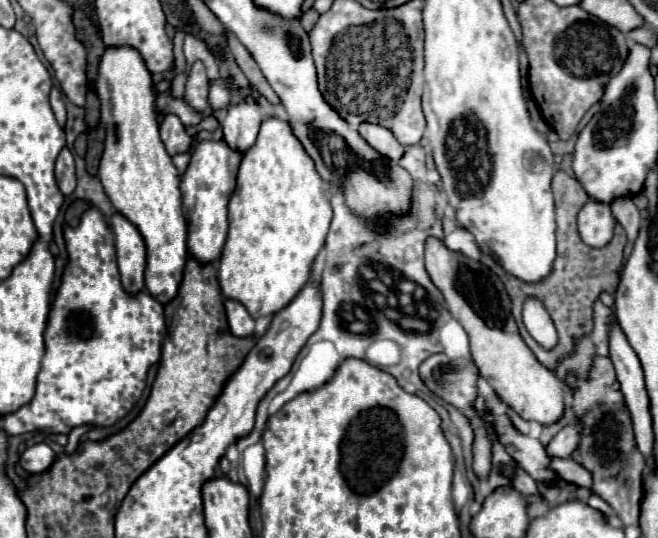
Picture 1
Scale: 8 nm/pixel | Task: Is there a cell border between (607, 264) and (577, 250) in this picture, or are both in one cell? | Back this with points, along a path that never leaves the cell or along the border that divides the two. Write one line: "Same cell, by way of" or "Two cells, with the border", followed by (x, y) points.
Same cell, by way of (590, 265)

